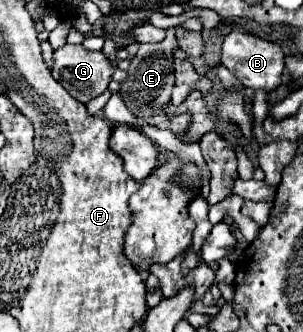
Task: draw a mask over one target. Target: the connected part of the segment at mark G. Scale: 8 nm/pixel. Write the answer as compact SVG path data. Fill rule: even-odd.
M66 44L54 52L54 78L82 104L108 88L114 70L114 64L100 50L86 50L82 44Z

